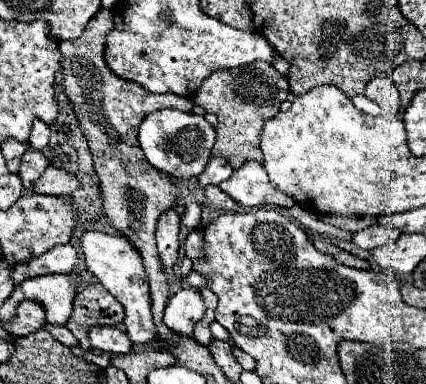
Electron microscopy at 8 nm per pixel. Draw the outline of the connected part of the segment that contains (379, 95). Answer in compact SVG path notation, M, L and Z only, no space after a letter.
M389 76L373 78L373 82L369 82L365 88L365 96L375 100L387 114L397 114L399 110L399 92Z

